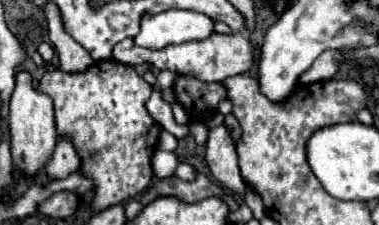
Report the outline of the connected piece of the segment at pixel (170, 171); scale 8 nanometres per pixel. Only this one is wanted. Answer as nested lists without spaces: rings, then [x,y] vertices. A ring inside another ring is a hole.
[[[157,150],[153,154],[153,170],[157,178],[173,178],[175,176],[175,168],[179,164],[177,154],[175,152],[165,152],[165,150]]]

